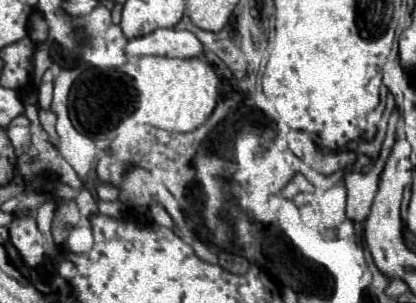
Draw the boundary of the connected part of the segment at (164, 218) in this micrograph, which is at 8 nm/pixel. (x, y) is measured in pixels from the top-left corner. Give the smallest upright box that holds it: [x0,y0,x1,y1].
[149,203,173,227]

